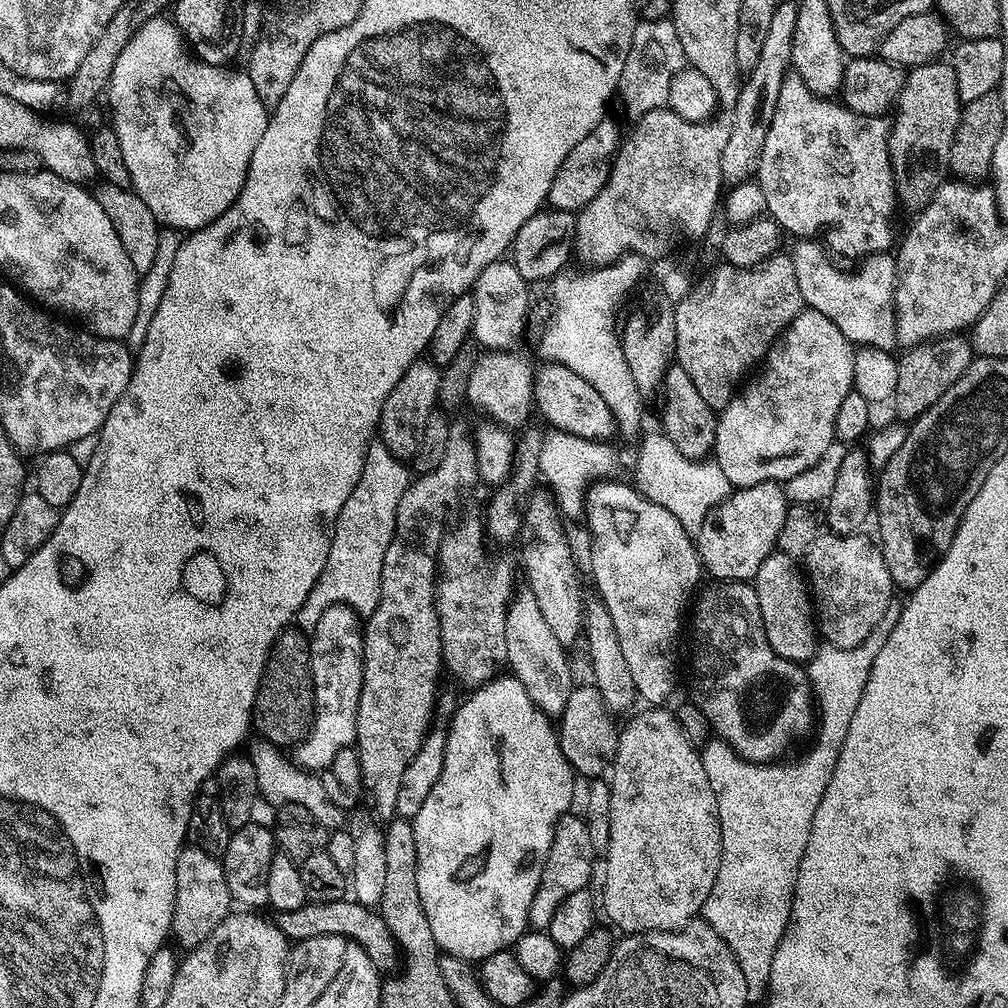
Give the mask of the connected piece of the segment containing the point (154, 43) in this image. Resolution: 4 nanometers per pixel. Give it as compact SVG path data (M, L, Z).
M164 19L148 20L130 38L130 42L126 42L126 50L122 50L122 54L118 54L118 62L114 62L114 74L108 83L106 97L112 103L110 124L118 134L122 158L126 158L126 170L130 170L134 191L161 225L172 230L195 230L217 220L238 198L246 182L250 158L254 158L254 150L258 146L256 136L262 138L260 128L268 128L270 112L267 108L260 112L264 103L256 104L259 98L252 100L252 128L248 128L248 132L240 132L236 140L232 140L232 136L224 136L224 132L220 132L220 136L216 136L216 132L208 136L205 128L196 128L191 121L194 107L188 101L189 93L172 79L172 68L180 64L176 56L180 56L180 44L185 39L182 36L176 40L180 29L171 19Z

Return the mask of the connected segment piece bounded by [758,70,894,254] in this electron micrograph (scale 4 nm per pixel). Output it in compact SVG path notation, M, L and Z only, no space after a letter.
M795 70L785 73L774 118L762 146L758 183L765 194L767 215L785 233L793 232L796 238L812 238L819 228L837 228L860 254L886 252L893 247L888 223L894 216L894 212L884 212L884 204L888 204L888 184L880 180L880 188L872 188L872 184L864 180L864 184L840 184L840 188L836 188L836 184L828 180L828 172L824 172L824 144L820 144L820 140L824 140L828 124L836 124L836 128L848 124L848 120L852 120L852 116L848 116L850 111L843 103L814 98Z

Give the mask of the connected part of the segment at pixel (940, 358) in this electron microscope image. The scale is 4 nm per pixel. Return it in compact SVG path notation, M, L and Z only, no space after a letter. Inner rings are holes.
M953 334L942 336L938 340L930 340L926 344L915 344L899 354L897 359L898 382L897 390L891 398L891 407L896 407L895 419L900 422L916 420L930 406L966 374L966 370L972 365L974 349L963 335Z

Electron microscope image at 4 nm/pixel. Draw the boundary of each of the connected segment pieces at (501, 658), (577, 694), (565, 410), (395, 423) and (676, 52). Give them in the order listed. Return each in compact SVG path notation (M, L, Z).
M454 529L454 534L447 539L447 543L443 544L442 564L438 568L438 575L436 578L436 621L440 629L440 655L442 657L443 667L446 672L449 672L454 679L460 684L465 684L468 690L475 690L481 688L490 680L497 679L501 675L502 669L508 663L508 651L506 650L506 620L509 605L514 600L514 593L512 594L512 587L515 586L518 572L510 572L508 575L505 571L500 570L484 560L484 553L481 552L479 533L473 529Z
M595 686L589 688L573 687L570 698L566 698L566 710L558 717L558 739L562 754L568 760L568 764L572 767L573 773L584 775L584 778L600 778L611 769L613 763L616 762L616 751L620 745L620 732L618 724L613 713L609 711L606 702L603 700L602 694Z
M547 363L535 369L532 388L535 411L540 411L552 423L551 427L555 431L569 432L587 440L607 441L608 435L614 432L614 421L610 406L602 402L602 394L598 394L598 390L594 390L586 378L574 374L574 370L565 364Z
M421 358L402 374L398 386L390 390L390 398L386 398L386 406L382 406L380 415L379 439L390 450L390 454L399 460L412 462L416 459L416 452L422 442L422 430L426 430L426 418L437 407L439 394L439 380L441 369L428 358Z
M668 18L637 21L630 42L630 50L626 54L626 62L620 75L624 88L628 88L628 101L623 104L623 107L626 108L632 104L629 117L636 112L643 116L646 114L644 108L652 111L655 108L665 107L668 103L672 76L686 67L682 42L678 42L678 30L672 32L672 27L671 19Z

